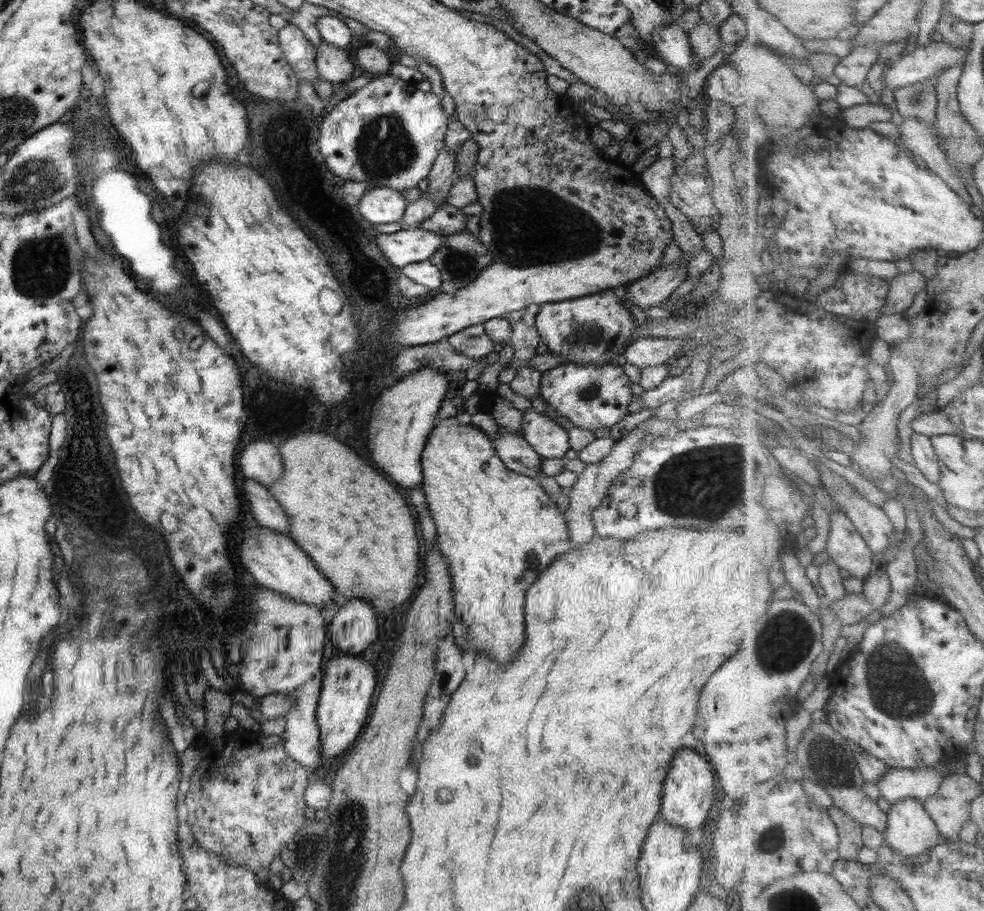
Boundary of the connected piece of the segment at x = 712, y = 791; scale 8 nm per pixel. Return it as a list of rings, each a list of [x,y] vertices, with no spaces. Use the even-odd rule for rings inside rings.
[[[684,748],[674,756],[672,766],[670,766],[670,770],[666,774],[664,794],[661,796],[662,811],[658,817],[668,824],[673,824],[692,832],[703,828],[710,809],[716,804],[718,796],[720,794],[711,763],[701,755],[698,755],[694,749]]]

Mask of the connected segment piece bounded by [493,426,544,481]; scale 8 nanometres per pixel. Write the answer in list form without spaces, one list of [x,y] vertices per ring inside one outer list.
[[[500,426],[495,438],[493,445],[506,468],[537,481],[544,476],[541,472],[543,456],[540,456],[522,436],[511,434]]]

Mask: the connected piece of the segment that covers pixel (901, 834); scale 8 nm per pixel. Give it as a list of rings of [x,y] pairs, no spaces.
[[[906,799],[892,807],[886,829],[886,845],[898,854],[924,859],[940,845],[943,836],[937,820],[918,799]]]

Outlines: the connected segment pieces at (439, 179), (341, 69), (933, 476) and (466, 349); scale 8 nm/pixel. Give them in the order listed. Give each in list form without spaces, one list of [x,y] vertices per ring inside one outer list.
[[[444,146],[438,158],[434,161],[430,174],[427,176],[429,182],[427,192],[435,200],[439,200],[442,205],[447,202],[450,189],[458,180],[455,175],[455,154],[456,152],[447,150]]]
[[[327,42],[316,46],[316,66],[319,78],[335,84],[341,84],[351,78],[354,64],[350,54],[342,48],[336,48]]]
[[[917,431],[912,436],[912,454],[916,466],[933,483],[941,486],[943,482],[943,463],[938,456],[933,439],[928,434]]]
[[[484,323],[468,326],[456,334],[451,334],[447,341],[466,358],[484,359],[493,351],[493,340],[486,334]]]

